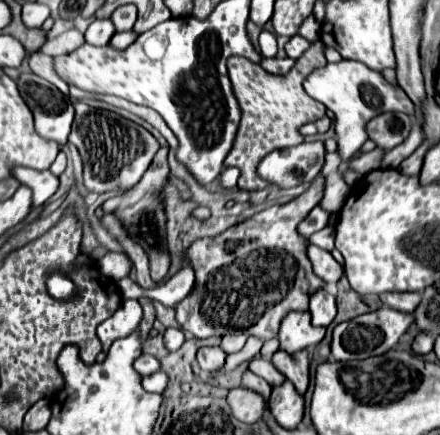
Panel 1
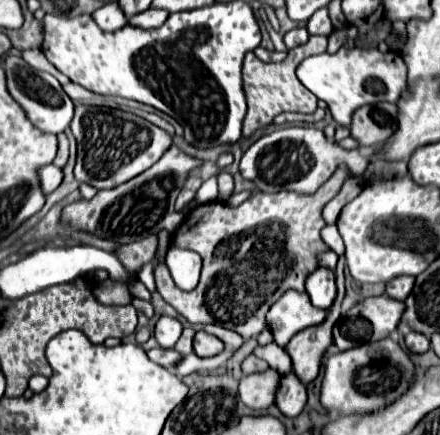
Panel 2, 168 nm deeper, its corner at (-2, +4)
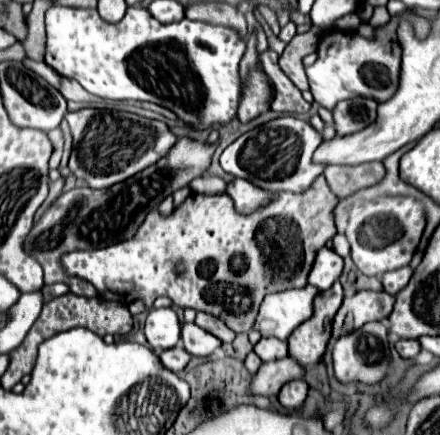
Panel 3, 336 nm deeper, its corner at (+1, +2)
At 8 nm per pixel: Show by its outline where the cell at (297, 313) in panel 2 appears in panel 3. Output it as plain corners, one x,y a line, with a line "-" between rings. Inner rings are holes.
308,284
300,290
286,290
266,296
254,322
254,330
262,336
286,340
296,326
312,316
312,300
316,294
314,286

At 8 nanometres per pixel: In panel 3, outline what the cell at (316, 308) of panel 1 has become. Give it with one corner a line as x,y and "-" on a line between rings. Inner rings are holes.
324,246
316,254
316,260
314,260
312,272
308,276
308,282
314,284
320,292
328,290
340,278
342,268
344,268
344,260
338,254
334,254
334,250

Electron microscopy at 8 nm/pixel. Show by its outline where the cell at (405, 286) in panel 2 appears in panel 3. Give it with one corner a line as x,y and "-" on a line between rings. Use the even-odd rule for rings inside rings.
402,266
402,268
398,268
398,270
386,272
386,274
382,276
384,290
386,290
388,294
392,294
392,296
398,294
398,292
408,284
410,276
412,276
412,268
410,268
410,266

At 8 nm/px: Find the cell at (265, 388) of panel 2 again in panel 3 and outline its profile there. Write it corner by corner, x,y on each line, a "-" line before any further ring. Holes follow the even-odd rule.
286,356
282,360
266,362
256,372
250,392
262,394
262,396
276,396
282,384
286,384
290,380
298,380
302,376
304,376
304,366
298,366
298,362
294,362
294,358
290,358
290,356

